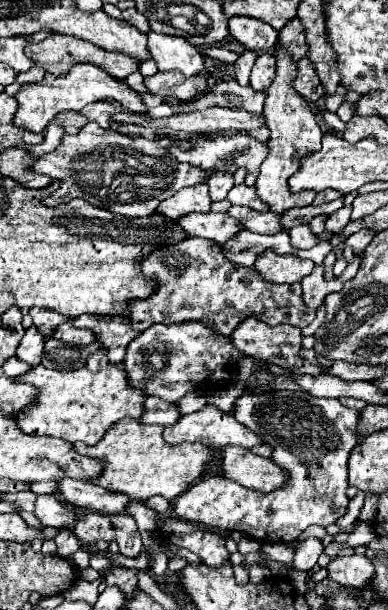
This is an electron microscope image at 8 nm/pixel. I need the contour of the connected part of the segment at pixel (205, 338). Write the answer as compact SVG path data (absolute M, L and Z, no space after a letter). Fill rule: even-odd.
M153 324L129 342L123 366L131 388L175 404L187 392L219 388L223 380L229 380L229 368L235 366L241 356L231 340L213 332L209 324Z

